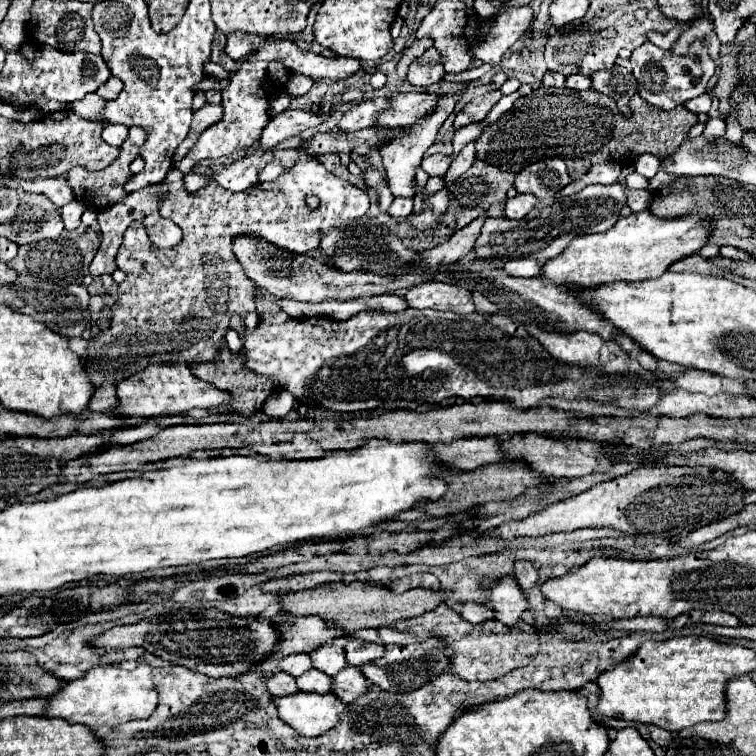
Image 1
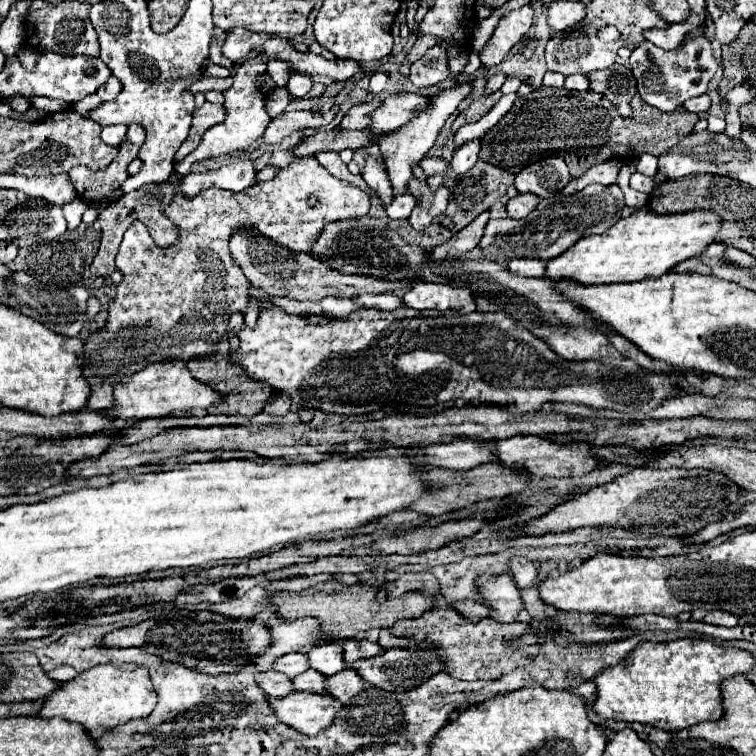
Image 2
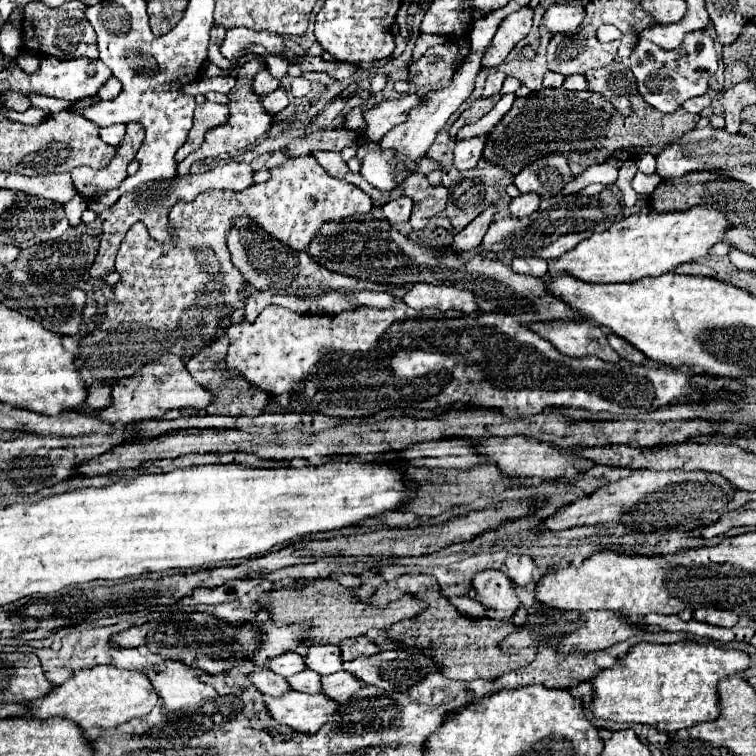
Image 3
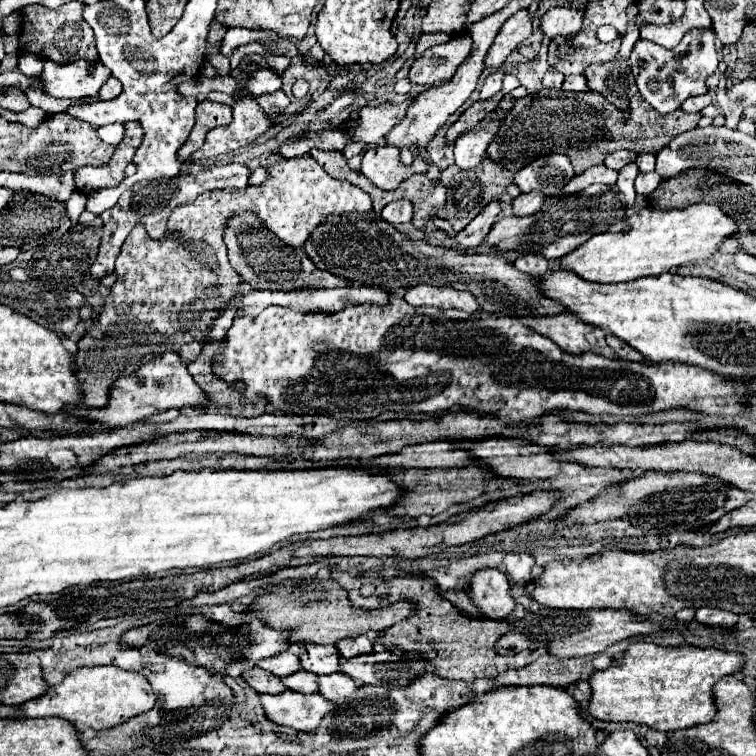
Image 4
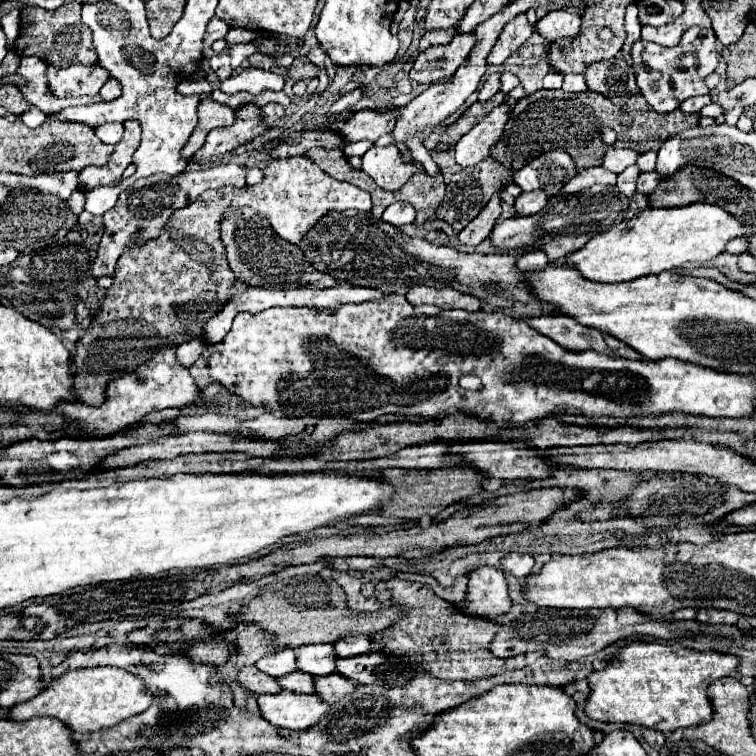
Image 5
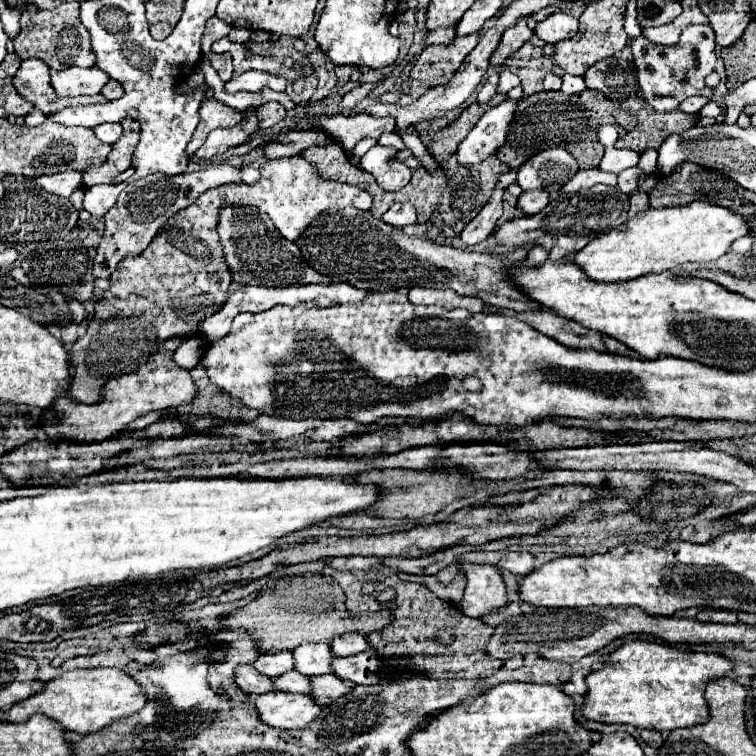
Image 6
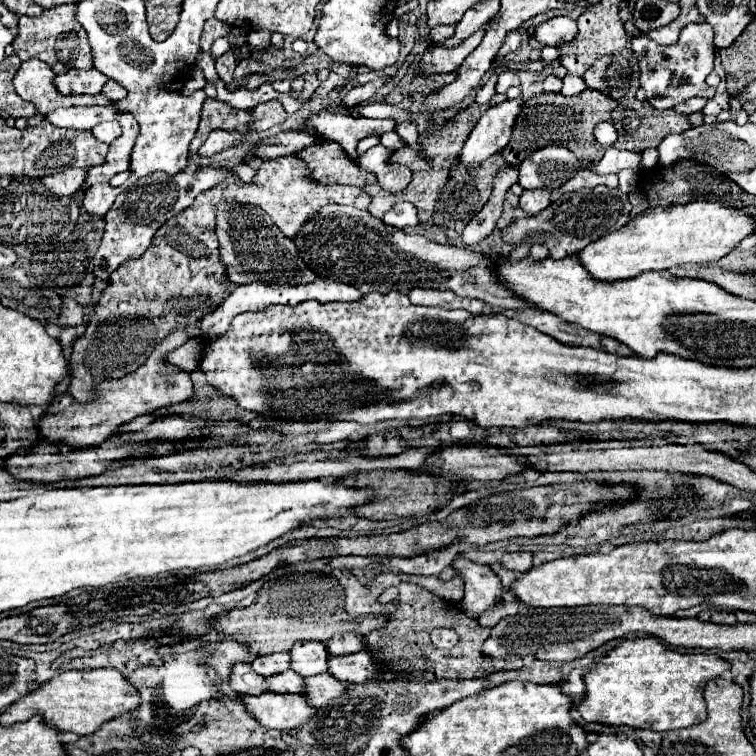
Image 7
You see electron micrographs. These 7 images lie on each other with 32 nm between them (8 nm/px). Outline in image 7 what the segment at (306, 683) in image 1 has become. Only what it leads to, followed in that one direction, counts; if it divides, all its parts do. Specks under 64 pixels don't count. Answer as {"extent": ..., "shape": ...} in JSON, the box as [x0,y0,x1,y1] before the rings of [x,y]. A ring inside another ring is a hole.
{"extent":[266,670,304,694],"shape":[[[292,670],[268,676],[266,684],[268,684],[268,690],[276,692],[276,694],[300,694],[300,692],[304,692],[302,676],[296,676],[296,672],[292,672]]]}

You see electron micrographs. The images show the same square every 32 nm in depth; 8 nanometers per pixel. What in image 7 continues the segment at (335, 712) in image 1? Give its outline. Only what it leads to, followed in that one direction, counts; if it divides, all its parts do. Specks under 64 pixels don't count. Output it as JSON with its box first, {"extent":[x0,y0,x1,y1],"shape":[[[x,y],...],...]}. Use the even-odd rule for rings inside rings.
{"extent":[240,692,316,730],"shape":[[[262,692],[258,696],[240,696],[240,700],[258,724],[272,730],[296,728],[316,712],[316,708],[306,704],[302,694],[276,696],[272,692]]]}

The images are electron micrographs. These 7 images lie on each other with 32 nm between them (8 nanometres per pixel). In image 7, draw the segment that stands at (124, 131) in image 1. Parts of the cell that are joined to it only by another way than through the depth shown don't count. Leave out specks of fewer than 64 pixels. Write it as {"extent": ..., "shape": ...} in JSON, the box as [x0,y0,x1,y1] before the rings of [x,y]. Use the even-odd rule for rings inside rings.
{"extent":[92,120,120,144],"shape":[[[114,120],[114,122],[100,122],[92,128],[92,134],[100,140],[100,142],[106,142],[106,144],[112,144],[112,140],[116,140],[116,136],[120,136],[120,124]]]}

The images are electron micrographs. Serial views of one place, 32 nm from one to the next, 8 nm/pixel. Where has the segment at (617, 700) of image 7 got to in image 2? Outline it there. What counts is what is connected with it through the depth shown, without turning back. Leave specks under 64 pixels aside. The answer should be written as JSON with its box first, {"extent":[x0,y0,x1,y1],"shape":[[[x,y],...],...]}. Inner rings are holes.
{"extent":[594,638,754,732],"shape":[[[684,638],[674,642],[640,642],[614,668],[606,668],[596,676],[594,684],[598,692],[596,692],[594,712],[602,718],[610,718],[618,722],[640,722],[640,724],[652,724],[666,732],[678,732],[682,728],[690,728],[706,720],[718,720],[722,716],[722,692],[720,692],[722,678],[738,672],[740,674],[750,672],[752,666],[754,666],[754,658],[750,652],[738,648],[722,648],[712,640]]]}

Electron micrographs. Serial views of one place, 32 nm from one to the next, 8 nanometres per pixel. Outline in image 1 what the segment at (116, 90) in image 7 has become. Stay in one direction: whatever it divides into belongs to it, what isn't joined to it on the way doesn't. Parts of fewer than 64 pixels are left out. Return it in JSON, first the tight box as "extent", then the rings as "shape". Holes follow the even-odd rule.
{"extent":[98,76,122,100],"shape":[[[110,76],[108,82],[98,88],[98,94],[100,94],[104,100],[114,100],[114,98],[120,94],[120,90],[122,90],[122,82],[120,82],[118,78]]]}

